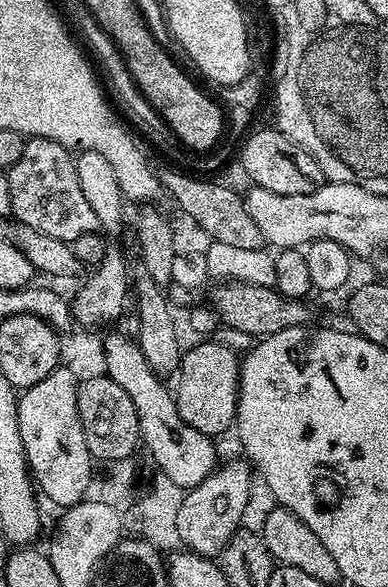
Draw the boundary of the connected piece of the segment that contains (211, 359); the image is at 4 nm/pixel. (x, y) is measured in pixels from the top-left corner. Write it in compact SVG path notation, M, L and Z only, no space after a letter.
M201 340L198 346L193 346L184 351L181 355L181 362L177 365L177 372L175 375L175 381L177 381L177 386L175 385L175 397L177 400L177 414L189 425L191 428L195 428L195 432L203 432L204 434L208 434L210 436L218 436L217 434L221 434L225 429L232 427L237 420L237 397L241 395L241 358L239 354L236 354L235 351L232 350L229 346L224 346L221 342L207 342L211 340Z

